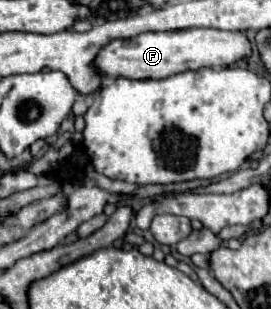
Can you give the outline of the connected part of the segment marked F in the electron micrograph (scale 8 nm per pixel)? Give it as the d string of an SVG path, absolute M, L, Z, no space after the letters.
M191 29L191 31L165 31L165 33L143 33L135 39L115 39L99 53L95 67L103 71L103 77L129 77L129 79L163 79L169 75L197 71L203 67L229 67L251 55L251 43L241 31L219 31L219 29Z

